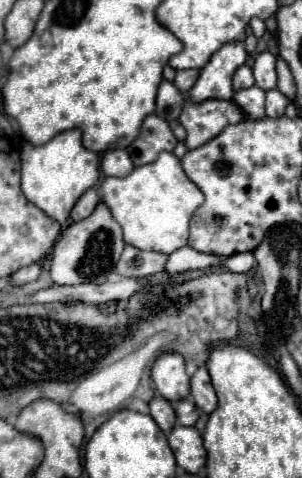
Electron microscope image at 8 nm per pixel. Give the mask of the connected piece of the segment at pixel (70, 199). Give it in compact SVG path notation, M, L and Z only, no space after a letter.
M67 130L57 134L43 146L25 144L21 150L21 190L25 198L43 210L49 218L67 226L71 220L71 210L79 196L93 188L99 180L99 154L89 152L81 144L79 130Z

